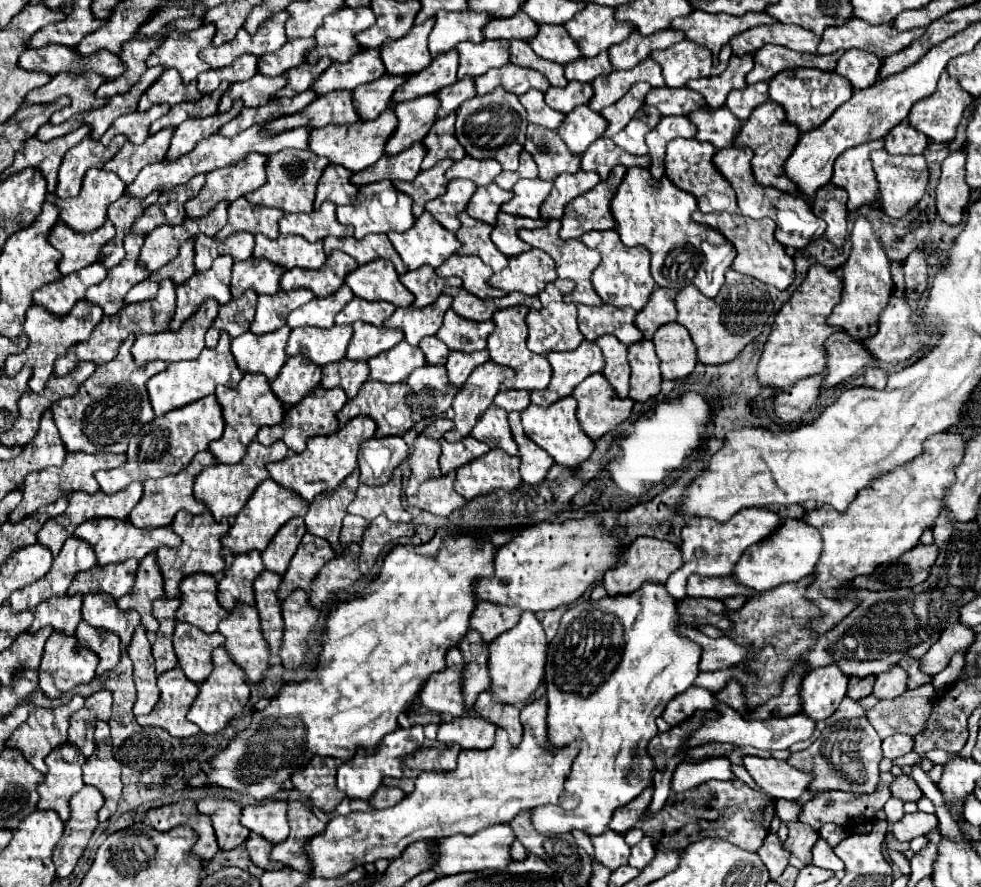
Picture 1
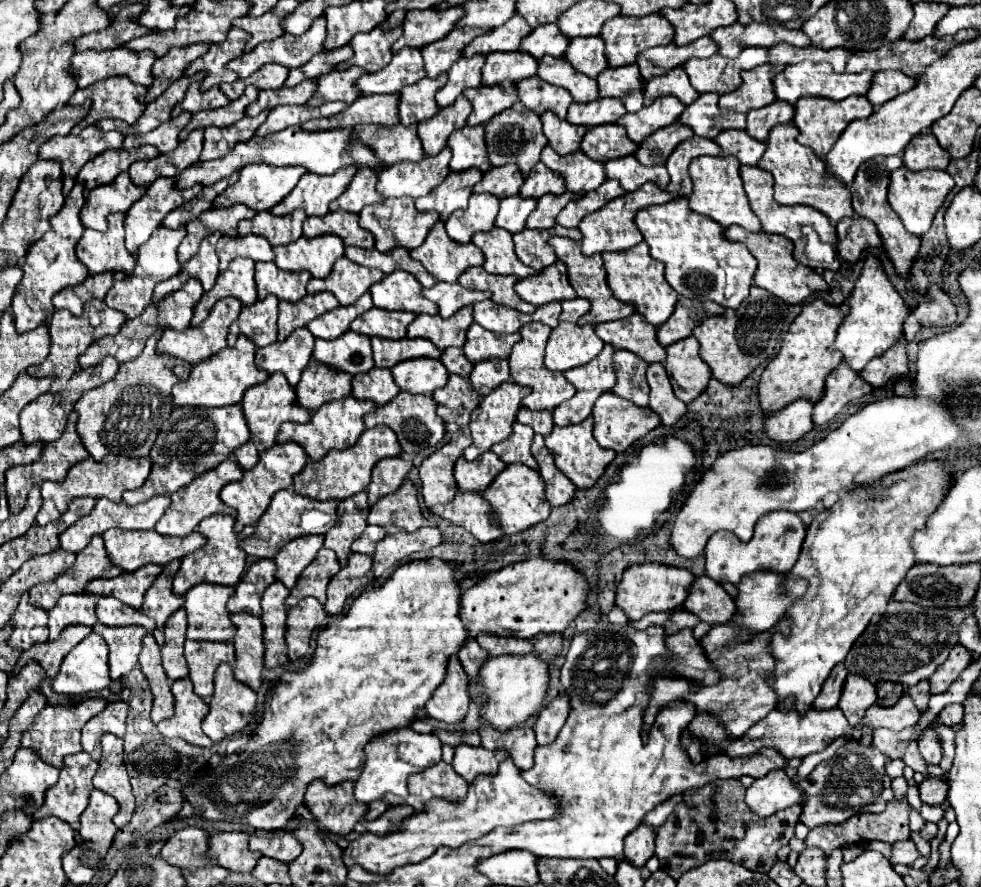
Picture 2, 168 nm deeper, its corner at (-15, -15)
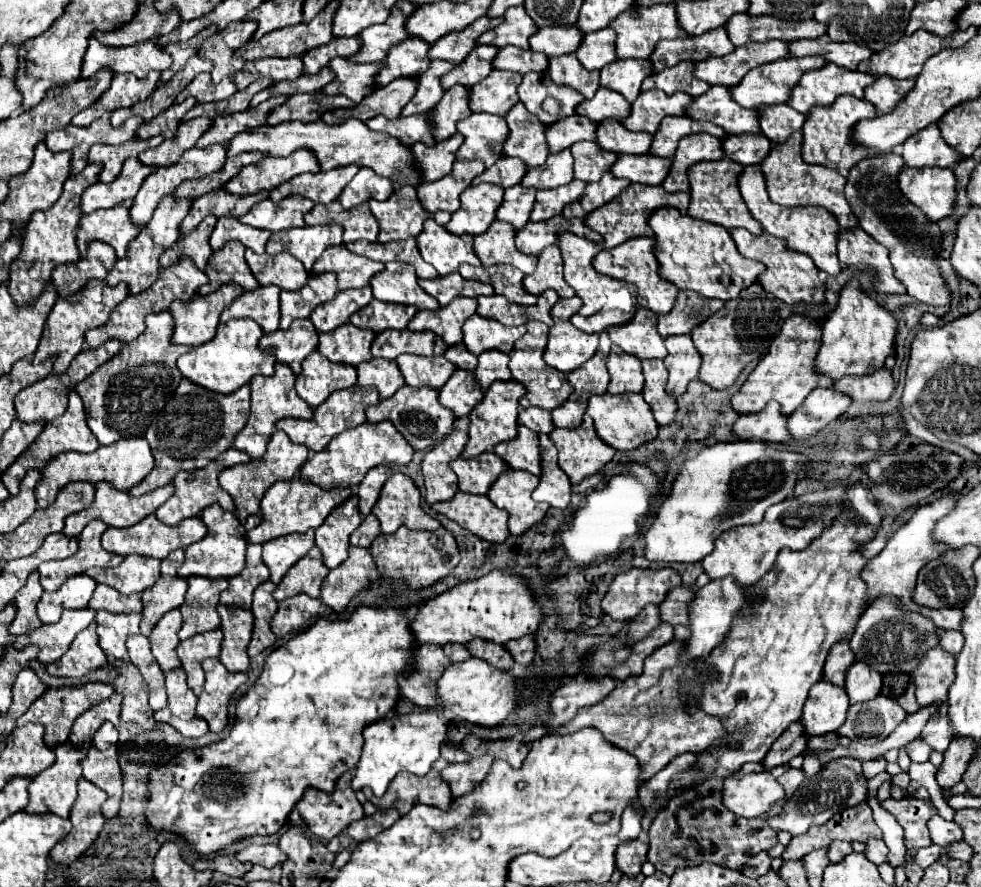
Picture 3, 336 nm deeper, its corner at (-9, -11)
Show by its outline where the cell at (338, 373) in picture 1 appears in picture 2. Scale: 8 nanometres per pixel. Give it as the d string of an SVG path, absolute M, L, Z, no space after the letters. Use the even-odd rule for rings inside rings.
M372 368L370 372L352 378L352 396L358 400L372 400L380 406L392 400L398 392L400 388L396 388L388 368Z

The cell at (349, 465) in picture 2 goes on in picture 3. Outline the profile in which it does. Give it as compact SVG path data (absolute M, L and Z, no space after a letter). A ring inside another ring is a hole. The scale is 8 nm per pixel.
M384 420L378 424L366 422L354 430L346 430L334 436L334 440L330 440L330 444L322 452L316 452L304 464L300 474L302 474L302 480L308 480L324 490L354 488L362 482L362 478L370 468L384 466L384 464L408 464L412 460L412 454L414 454L414 448L404 440L404 436L400 436L400 432L394 428L390 420Z

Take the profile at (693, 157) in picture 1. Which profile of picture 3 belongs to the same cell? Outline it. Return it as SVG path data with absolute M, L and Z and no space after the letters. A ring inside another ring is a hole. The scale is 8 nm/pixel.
M728 158L722 160L710 160L710 162L702 162L702 164L694 164L694 168L690 168L690 210L688 216L698 218L698 220L706 220L712 224L720 224L728 230L734 228L746 228L752 234L762 234L762 226L758 224L758 220L752 218L752 214L748 212L746 202L740 196L738 190L738 176L742 174L742 164L734 164Z

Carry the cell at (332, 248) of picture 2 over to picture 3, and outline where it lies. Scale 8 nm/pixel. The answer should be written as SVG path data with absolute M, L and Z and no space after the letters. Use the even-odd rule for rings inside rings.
M338 224L302 226L302 228L290 228L286 232L272 234L272 238L266 244L266 252L268 254L290 252L310 272L316 258L328 246L338 246L338 244L342 244L342 228Z

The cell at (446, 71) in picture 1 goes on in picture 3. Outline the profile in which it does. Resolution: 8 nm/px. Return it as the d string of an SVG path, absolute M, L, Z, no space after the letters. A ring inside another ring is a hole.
M478 46L474 52L462 60L462 64L456 64L452 72L442 76L442 86L448 90L450 86L460 84L466 87L472 87L482 78L486 78L492 72L492 60L498 54L498 48L494 46Z

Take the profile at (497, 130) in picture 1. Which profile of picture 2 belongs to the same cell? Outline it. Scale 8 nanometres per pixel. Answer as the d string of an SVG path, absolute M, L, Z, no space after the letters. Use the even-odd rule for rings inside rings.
M516 102L512 108L506 108L504 112L496 114L490 118L484 126L486 132L486 150L488 150L488 160L492 166L504 166L504 164L516 164L522 172L522 176L528 176L528 172L540 162L540 152L548 144L548 140L542 134L542 124L540 116L524 104Z

